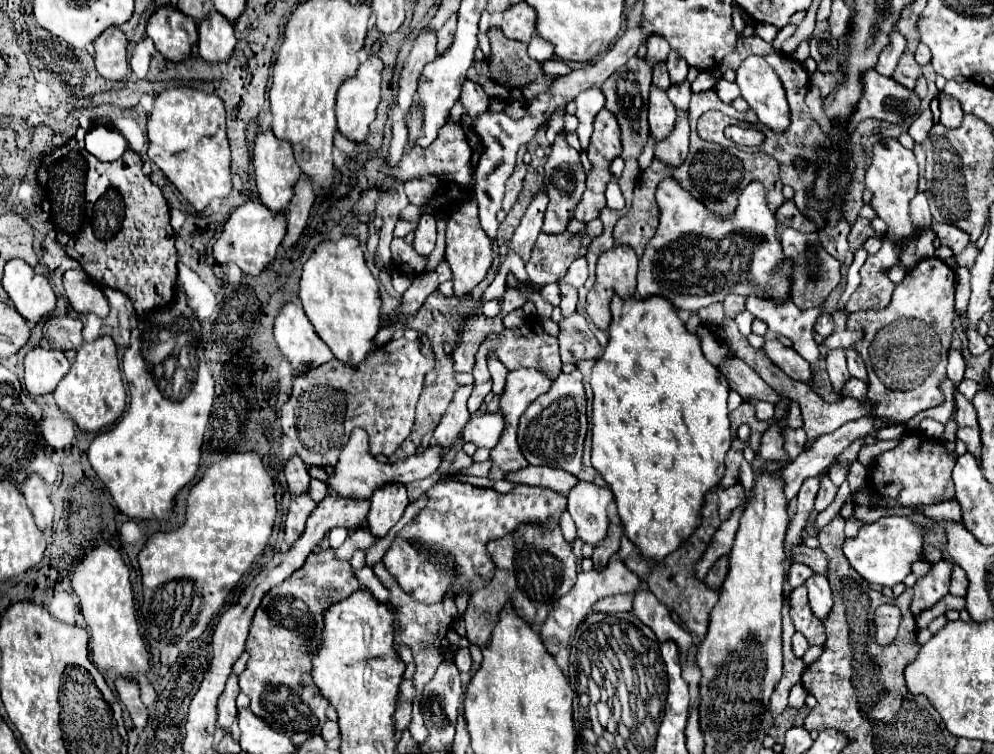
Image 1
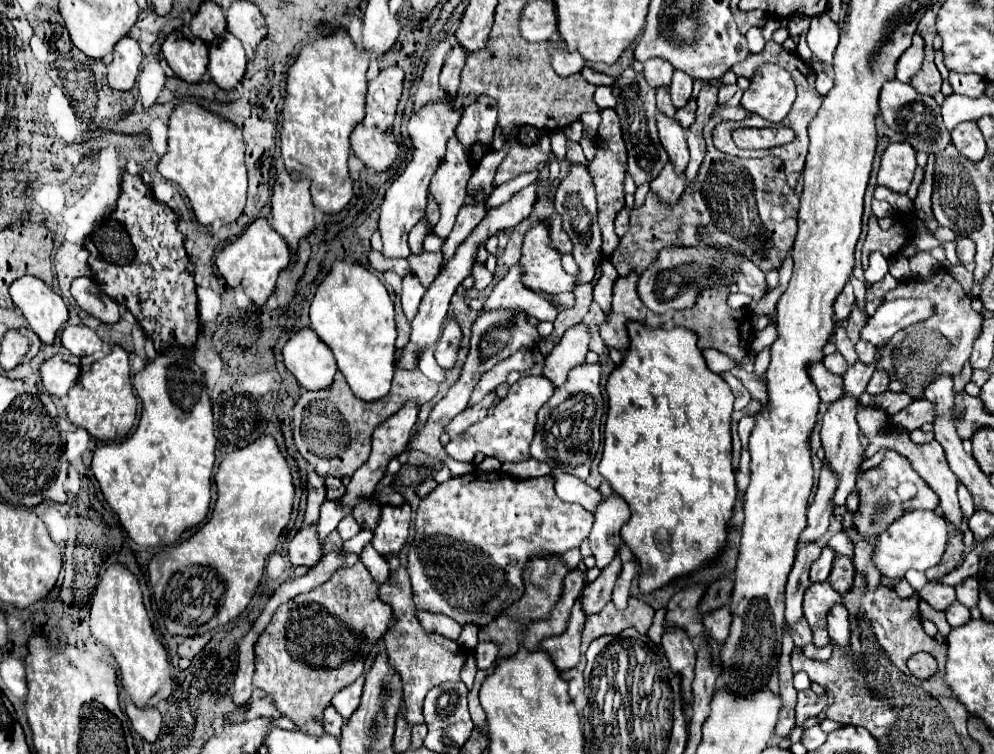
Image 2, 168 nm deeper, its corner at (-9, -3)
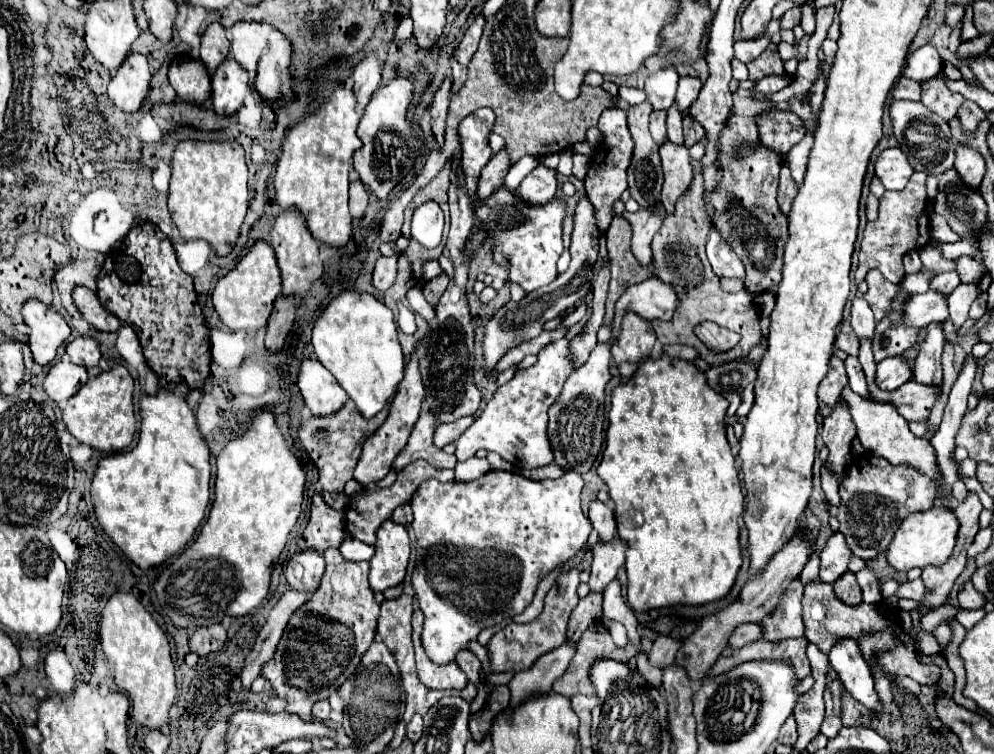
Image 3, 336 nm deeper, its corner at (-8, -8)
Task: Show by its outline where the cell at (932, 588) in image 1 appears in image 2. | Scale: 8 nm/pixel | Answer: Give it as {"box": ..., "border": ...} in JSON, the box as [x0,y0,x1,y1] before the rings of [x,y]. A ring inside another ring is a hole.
{"box":[936,549,978,585],"border":[[[972,549],[966,555],[966,559],[962,561],[962,565],[958,565],[950,573],[946,573],[946,577],[936,579],[936,583],[942,583],[942,585],[958,585],[960,581],[964,581],[966,577],[976,575],[976,573],[978,573],[978,549]]]}

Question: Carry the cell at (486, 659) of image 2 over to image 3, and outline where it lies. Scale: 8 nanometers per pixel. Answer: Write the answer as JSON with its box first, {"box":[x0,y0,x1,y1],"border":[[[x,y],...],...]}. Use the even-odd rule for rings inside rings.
{"box":[489,568,579,672],"border":[[[571,568],[563,572],[557,578],[557,584],[553,584],[549,592],[545,594],[545,608],[537,620],[529,624],[509,624],[491,638],[489,656],[491,656],[491,666],[495,672],[521,672],[525,668],[531,668],[539,656],[555,650],[557,646],[565,642],[569,614],[579,602],[577,586],[579,586],[579,570]]]}

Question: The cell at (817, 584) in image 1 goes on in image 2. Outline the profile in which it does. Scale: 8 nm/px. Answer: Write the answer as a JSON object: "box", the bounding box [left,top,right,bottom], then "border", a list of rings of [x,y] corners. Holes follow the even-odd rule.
{"box":[828,605,850,649],"border":[[[834,605],[828,611],[828,633],[832,641],[836,641],[842,649],[848,649],[850,623],[848,623],[848,611],[844,605]]]}

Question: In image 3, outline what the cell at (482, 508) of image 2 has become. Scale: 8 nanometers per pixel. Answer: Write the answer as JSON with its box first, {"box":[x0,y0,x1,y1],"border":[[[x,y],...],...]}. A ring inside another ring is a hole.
{"box":[411,470,593,664],"border":[[[489,470],[487,474],[483,474],[481,478],[471,480],[471,482],[453,480],[453,482],[441,484],[441,482],[435,482],[435,480],[427,480],[427,482],[421,482],[417,486],[415,494],[411,496],[411,510],[413,510],[413,516],[415,516],[413,532],[415,532],[415,538],[417,538],[417,564],[415,564],[415,570],[413,570],[413,586],[415,586],[417,600],[421,604],[423,616],[425,616],[421,642],[423,642],[423,648],[425,648],[431,662],[435,662],[435,664],[453,662],[455,654],[459,650],[465,650],[469,646],[469,642],[477,640],[477,636],[479,636],[479,632],[483,628],[495,626],[495,624],[503,622],[505,618],[521,614],[531,604],[539,582],[553,568],[557,568],[559,564],[563,564],[563,562],[571,560],[575,554],[579,554],[579,550],[587,544],[587,538],[589,538],[589,534],[593,530],[589,518],[581,510],[581,500],[579,500],[581,488],[583,488],[583,478],[579,474],[565,474],[565,476],[557,478],[557,480],[537,482],[537,480],[529,480],[529,478],[525,478],[525,476],[517,474],[517,472],[503,472],[503,470]]]}

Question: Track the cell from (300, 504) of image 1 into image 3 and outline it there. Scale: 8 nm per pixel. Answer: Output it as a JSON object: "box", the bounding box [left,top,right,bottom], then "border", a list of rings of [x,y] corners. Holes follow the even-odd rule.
{"box":[285,550,325,594],"border":[[[305,550],[305,552],[297,552],[291,558],[285,570],[285,578],[293,590],[313,594],[319,588],[323,570],[325,570],[323,554],[317,550]]]}

